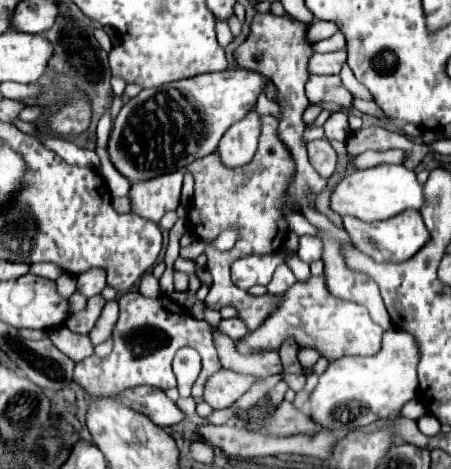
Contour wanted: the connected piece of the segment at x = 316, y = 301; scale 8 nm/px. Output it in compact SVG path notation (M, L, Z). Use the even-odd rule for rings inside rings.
M311 276L307 282L291 286L279 304L279 308L251 334L237 342L241 354L253 354L255 348L279 348L285 338L295 338L299 346L315 346L327 358L343 358L351 354L371 356L377 354L383 340L383 328L375 324L367 308L333 298L325 288L325 276Z

